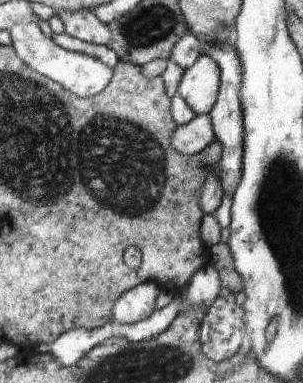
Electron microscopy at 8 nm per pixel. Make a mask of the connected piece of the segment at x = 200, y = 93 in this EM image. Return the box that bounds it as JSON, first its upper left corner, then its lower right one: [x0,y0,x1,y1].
[177,54,221,115]

